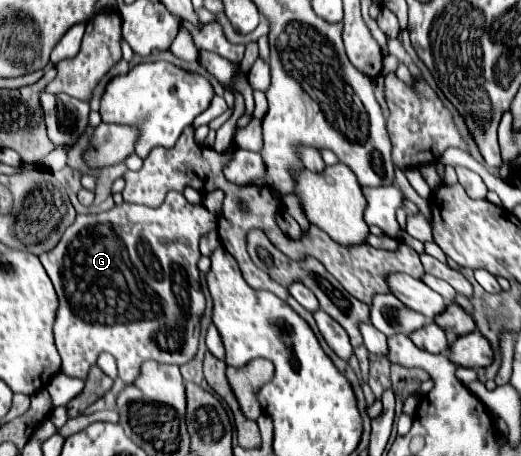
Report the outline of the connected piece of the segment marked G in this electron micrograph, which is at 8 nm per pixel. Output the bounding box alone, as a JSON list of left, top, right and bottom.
[40,193,216,385]

